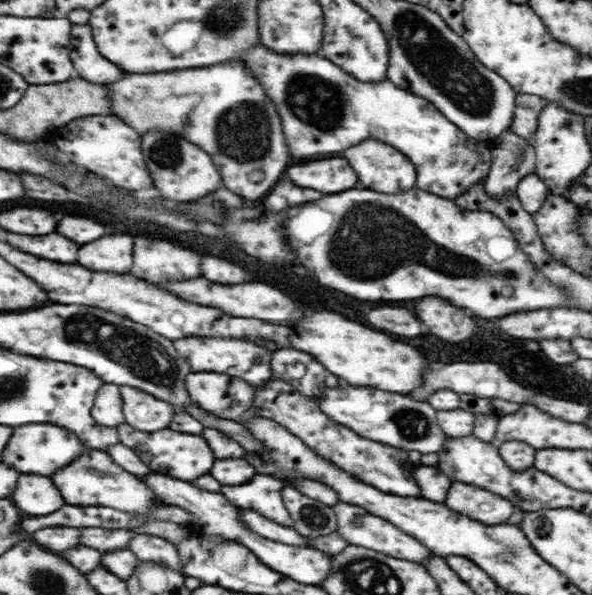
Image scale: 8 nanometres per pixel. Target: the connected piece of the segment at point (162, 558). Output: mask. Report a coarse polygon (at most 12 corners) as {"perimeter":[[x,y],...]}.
{"perimeter":[[136,535],[127,549],[141,562],[153,561],[183,572],[173,543],[153,535]]}

